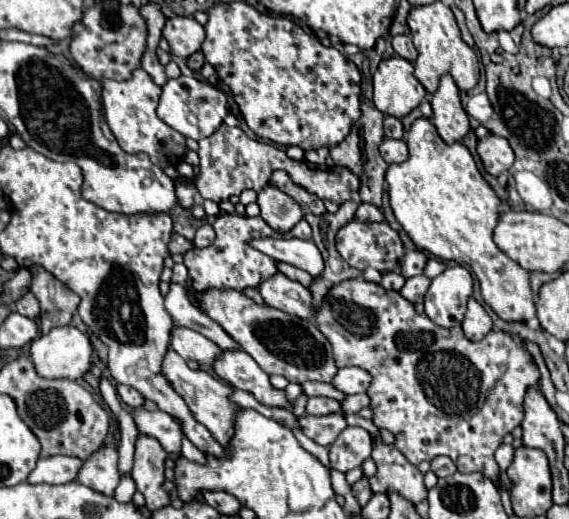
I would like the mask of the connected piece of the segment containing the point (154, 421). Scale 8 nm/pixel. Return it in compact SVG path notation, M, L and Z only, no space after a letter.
M133 409L133 419L137 423L137 429L141 433L147 433L155 437L167 453L177 453L181 447L183 431L179 423L163 411L145 411L145 409Z

